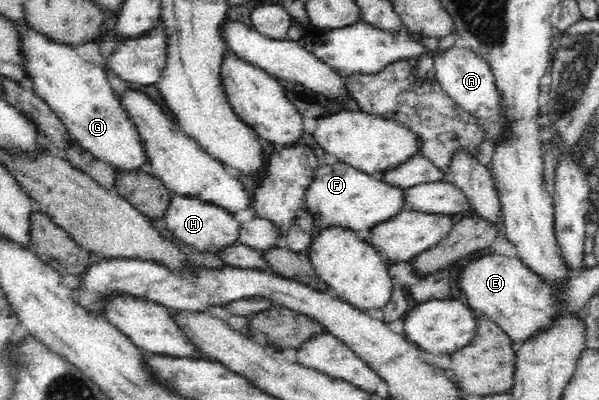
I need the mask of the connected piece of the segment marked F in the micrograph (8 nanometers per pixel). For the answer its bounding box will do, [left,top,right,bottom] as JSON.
[305,161,405,240]

